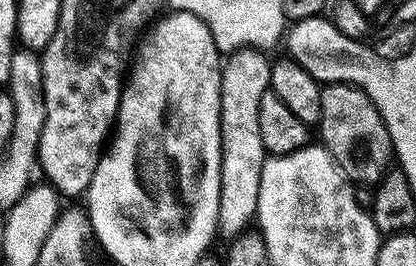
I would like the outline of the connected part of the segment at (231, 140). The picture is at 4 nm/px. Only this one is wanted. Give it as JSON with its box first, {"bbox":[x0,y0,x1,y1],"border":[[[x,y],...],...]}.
{"bbox":[218,50,272,240],"border":[[[237,50],[222,67],[222,171],[220,172],[220,216],[218,232],[233,240],[255,225],[260,204],[260,180],[268,157],[260,136],[260,100],[271,93],[272,62],[263,51]]]}

